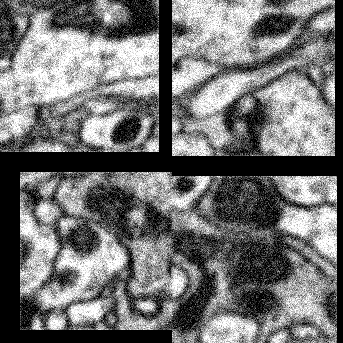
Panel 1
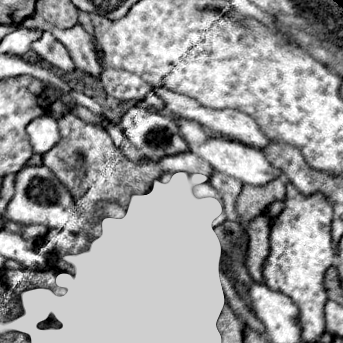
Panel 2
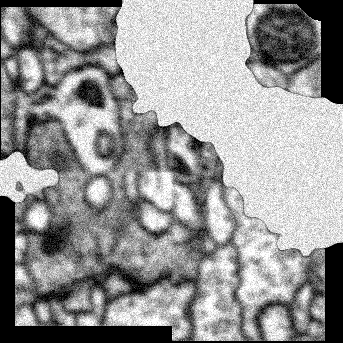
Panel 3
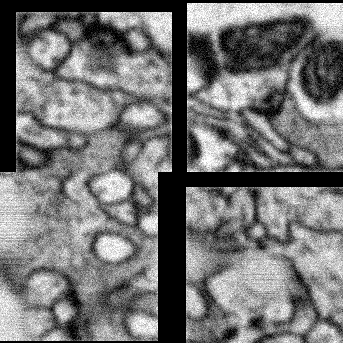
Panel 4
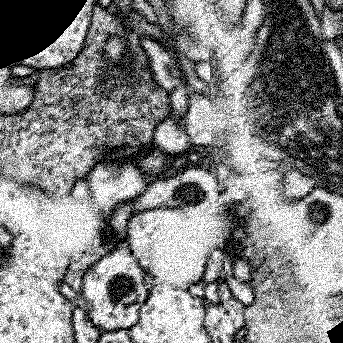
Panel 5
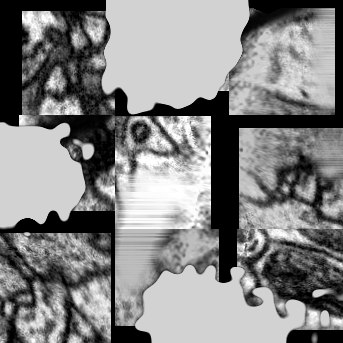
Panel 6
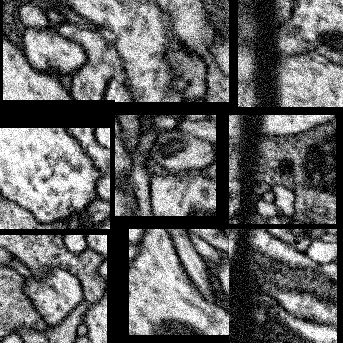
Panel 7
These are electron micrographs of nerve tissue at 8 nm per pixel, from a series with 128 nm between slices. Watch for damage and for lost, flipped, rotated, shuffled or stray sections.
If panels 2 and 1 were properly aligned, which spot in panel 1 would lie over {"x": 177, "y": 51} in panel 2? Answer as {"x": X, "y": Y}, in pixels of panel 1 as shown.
{"x": 94, "y": 49}

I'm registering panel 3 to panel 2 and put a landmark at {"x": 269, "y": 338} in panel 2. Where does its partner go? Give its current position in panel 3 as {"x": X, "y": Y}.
{"x": 70, "y": 321}

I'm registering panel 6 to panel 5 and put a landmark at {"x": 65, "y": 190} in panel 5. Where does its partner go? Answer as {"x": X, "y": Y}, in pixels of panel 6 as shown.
{"x": 100, "y": 242}

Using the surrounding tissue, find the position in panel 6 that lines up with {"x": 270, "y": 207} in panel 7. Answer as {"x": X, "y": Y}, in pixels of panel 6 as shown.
{"x": 322, "y": 202}

